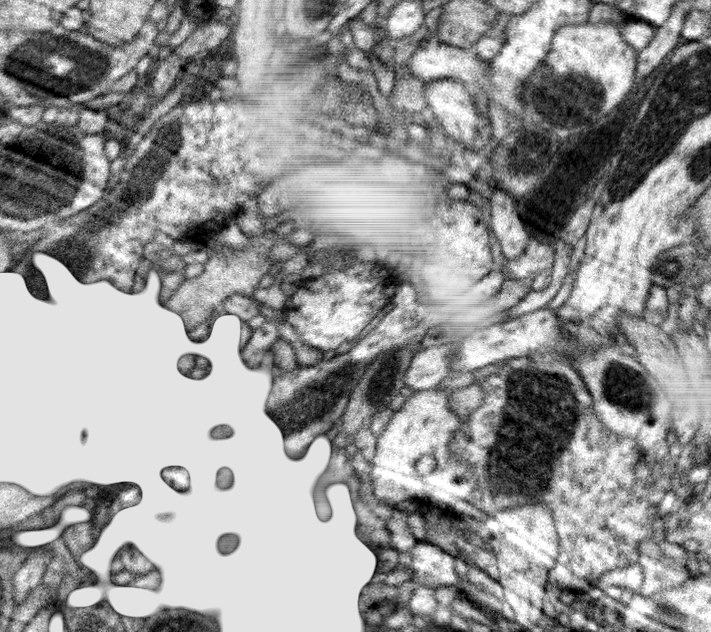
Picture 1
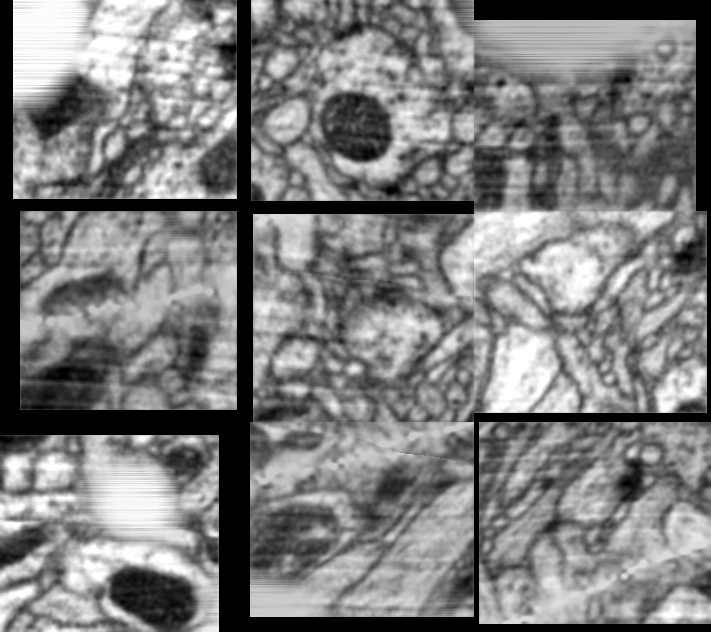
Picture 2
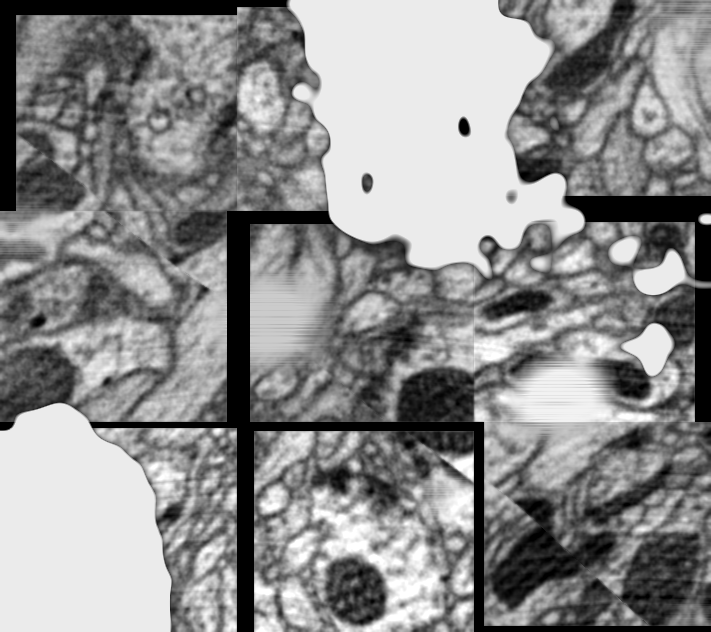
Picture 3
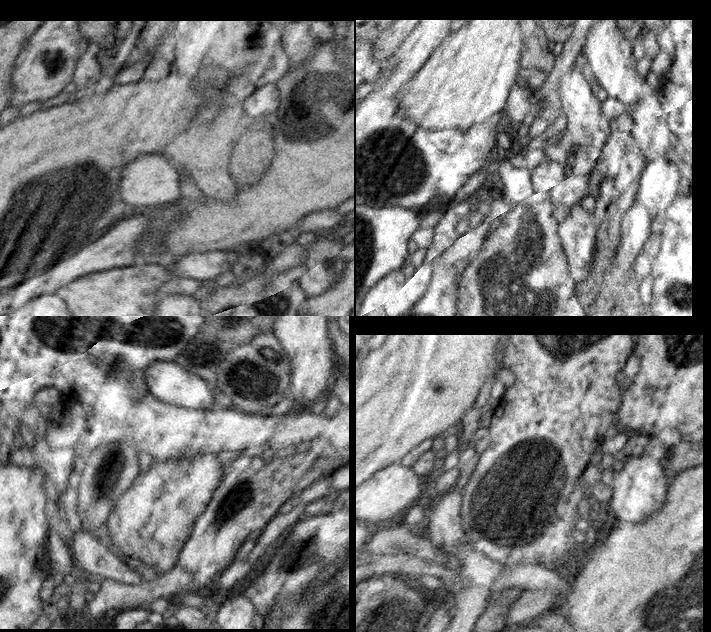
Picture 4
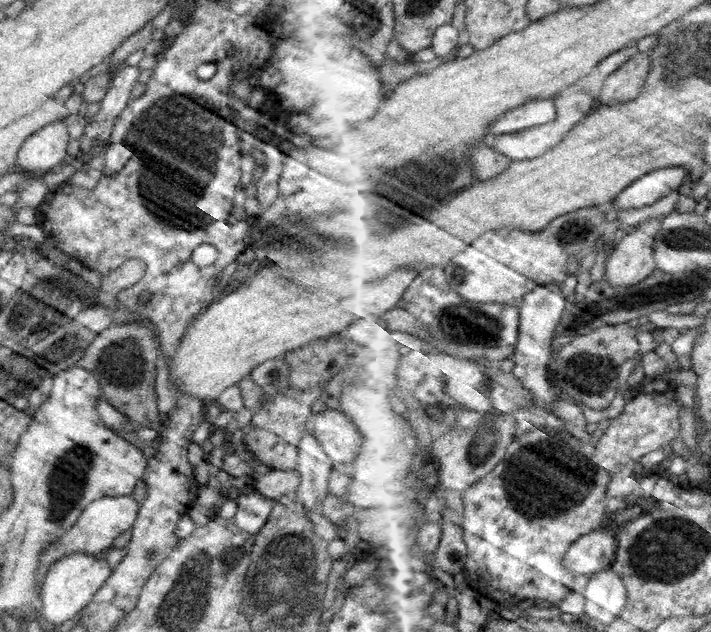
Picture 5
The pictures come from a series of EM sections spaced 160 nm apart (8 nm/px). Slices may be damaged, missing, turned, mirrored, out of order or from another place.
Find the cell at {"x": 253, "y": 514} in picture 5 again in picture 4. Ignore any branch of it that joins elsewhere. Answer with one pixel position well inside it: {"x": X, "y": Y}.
{"x": 576, "y": 235}

